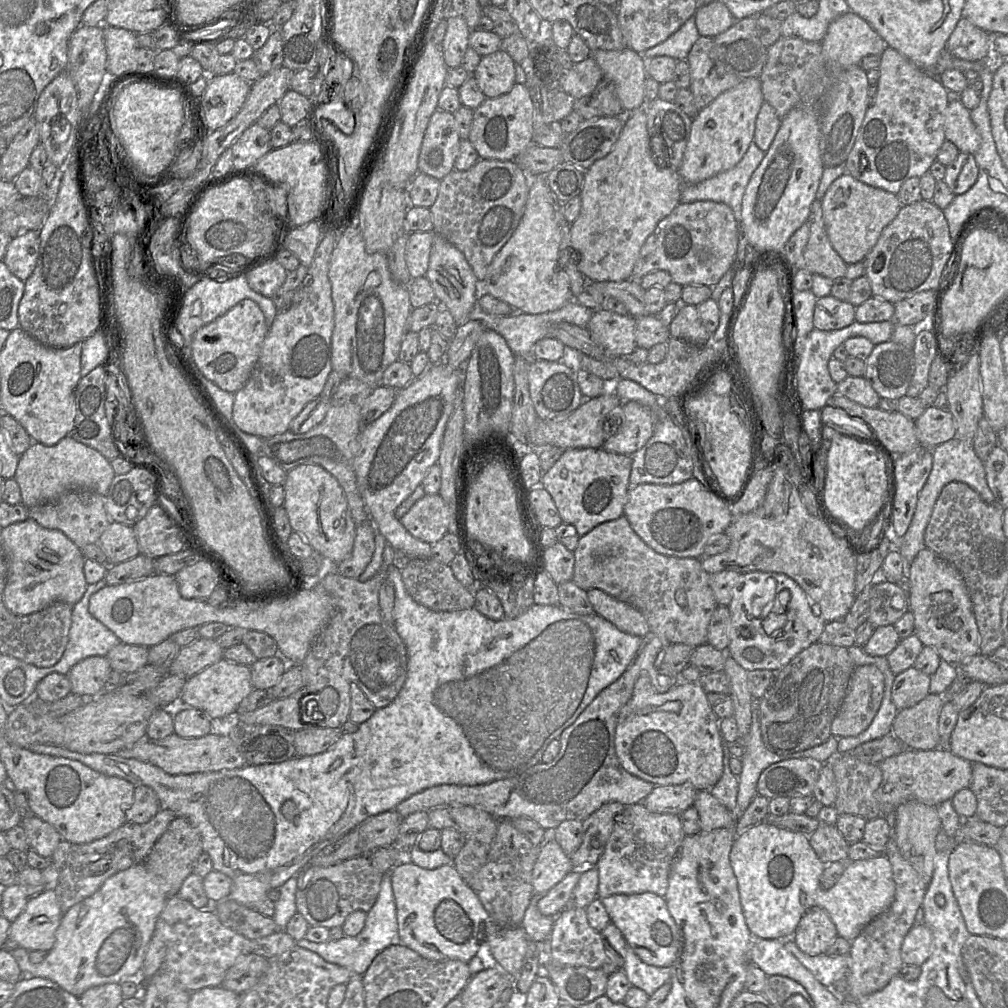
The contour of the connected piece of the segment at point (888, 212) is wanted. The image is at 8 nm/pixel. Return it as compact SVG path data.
M849 173L837 178L821 200L828 238L847 265L864 261L883 229L895 219L903 207L897 195L869 186Z

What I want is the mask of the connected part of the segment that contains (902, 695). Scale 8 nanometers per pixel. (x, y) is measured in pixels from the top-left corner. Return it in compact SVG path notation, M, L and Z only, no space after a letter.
M911 667L895 677L891 699L899 710L910 708L930 694L931 676Z

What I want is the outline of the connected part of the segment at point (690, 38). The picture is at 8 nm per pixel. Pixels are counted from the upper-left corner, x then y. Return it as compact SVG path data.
M695 15L690 17L672 36L643 53L645 60L657 56L668 56L674 59L687 60L693 45L700 34L696 25Z

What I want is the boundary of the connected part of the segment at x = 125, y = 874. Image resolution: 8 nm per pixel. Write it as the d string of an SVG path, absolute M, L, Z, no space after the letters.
M144 863L122 870L104 881L91 896L66 911L55 932L55 943L39 964L29 960L29 951L7 944L25 977L43 977L74 996L107 983L138 977L156 921L168 899L161 881Z

